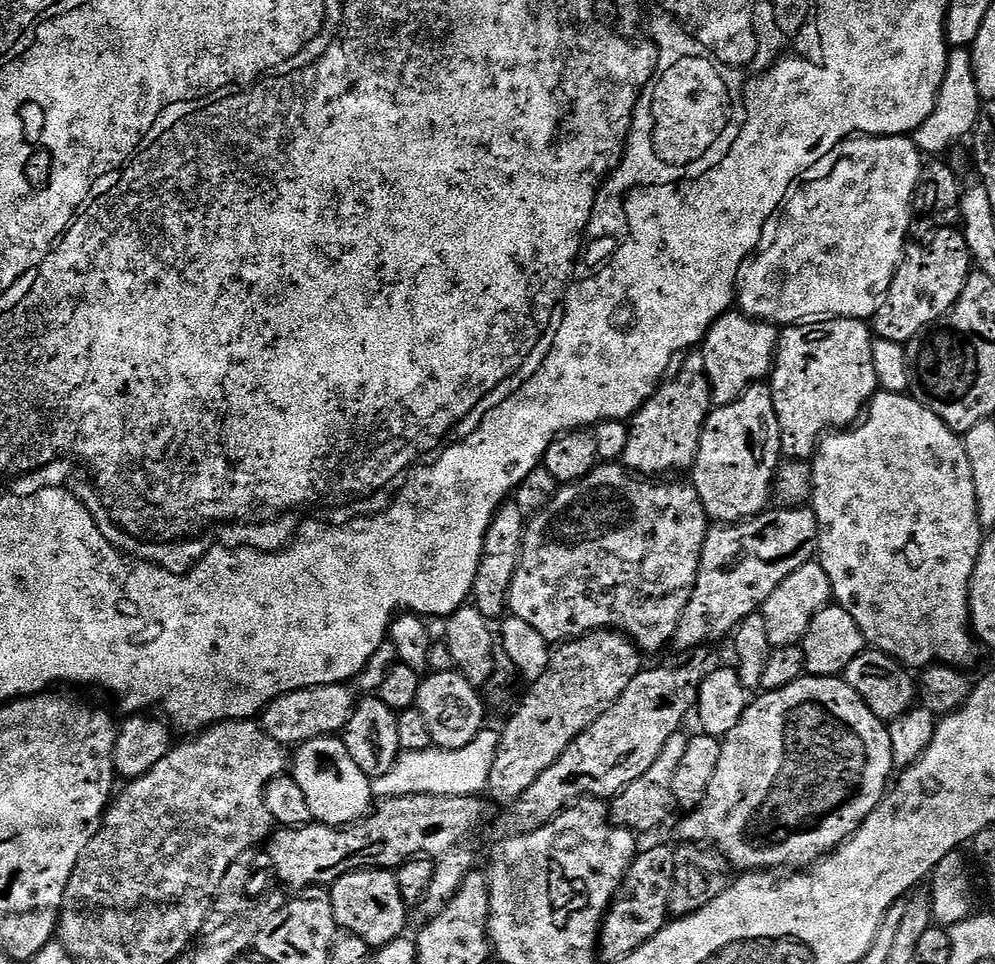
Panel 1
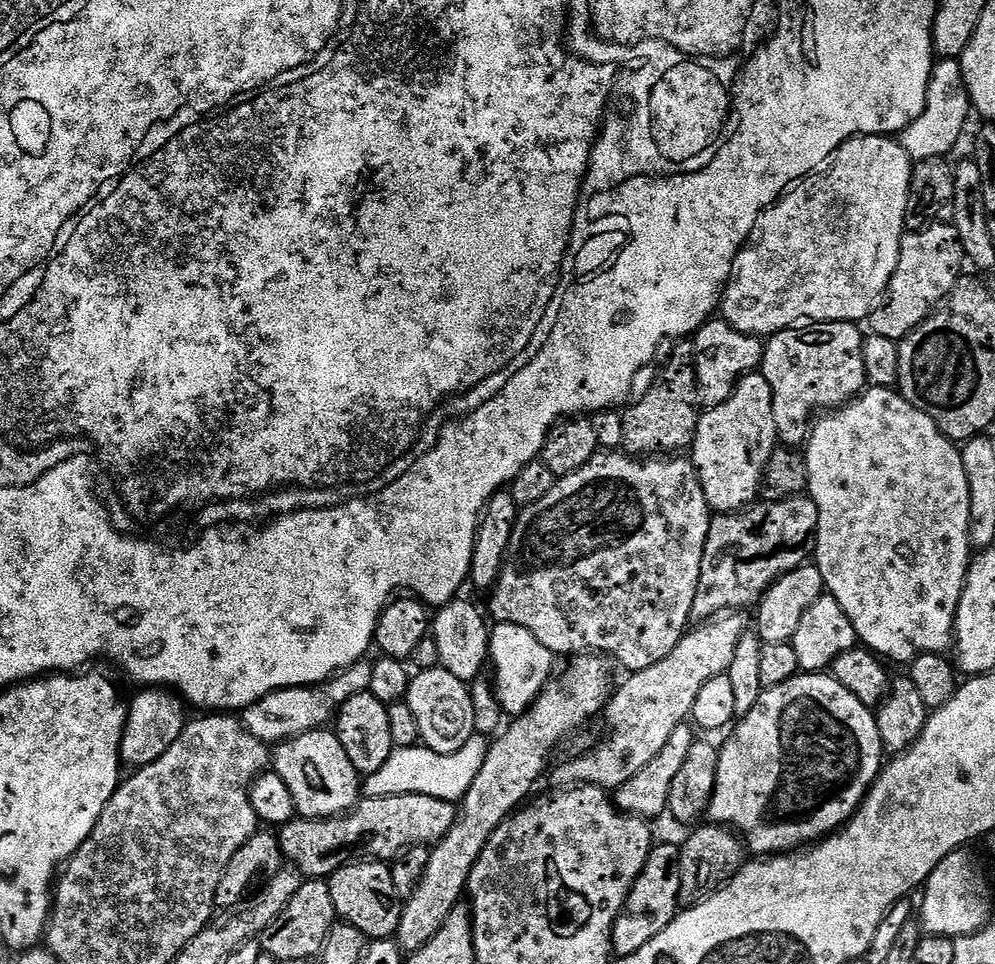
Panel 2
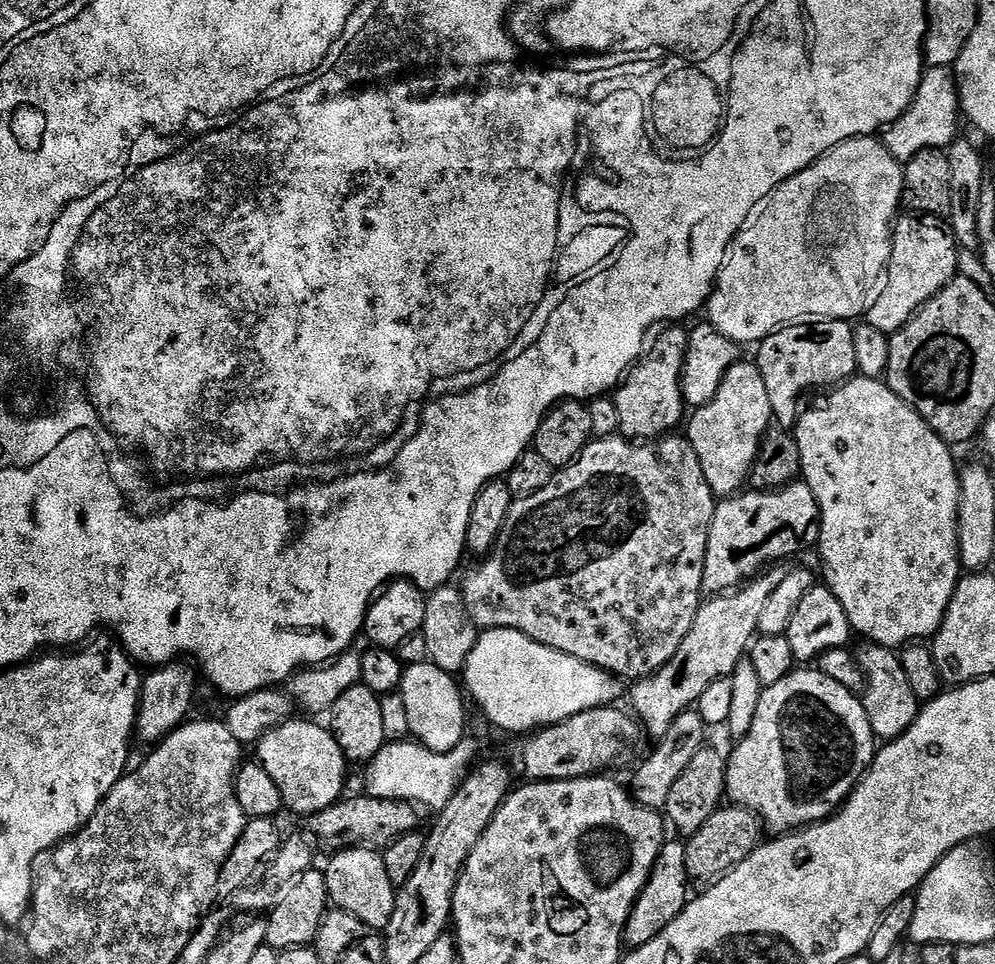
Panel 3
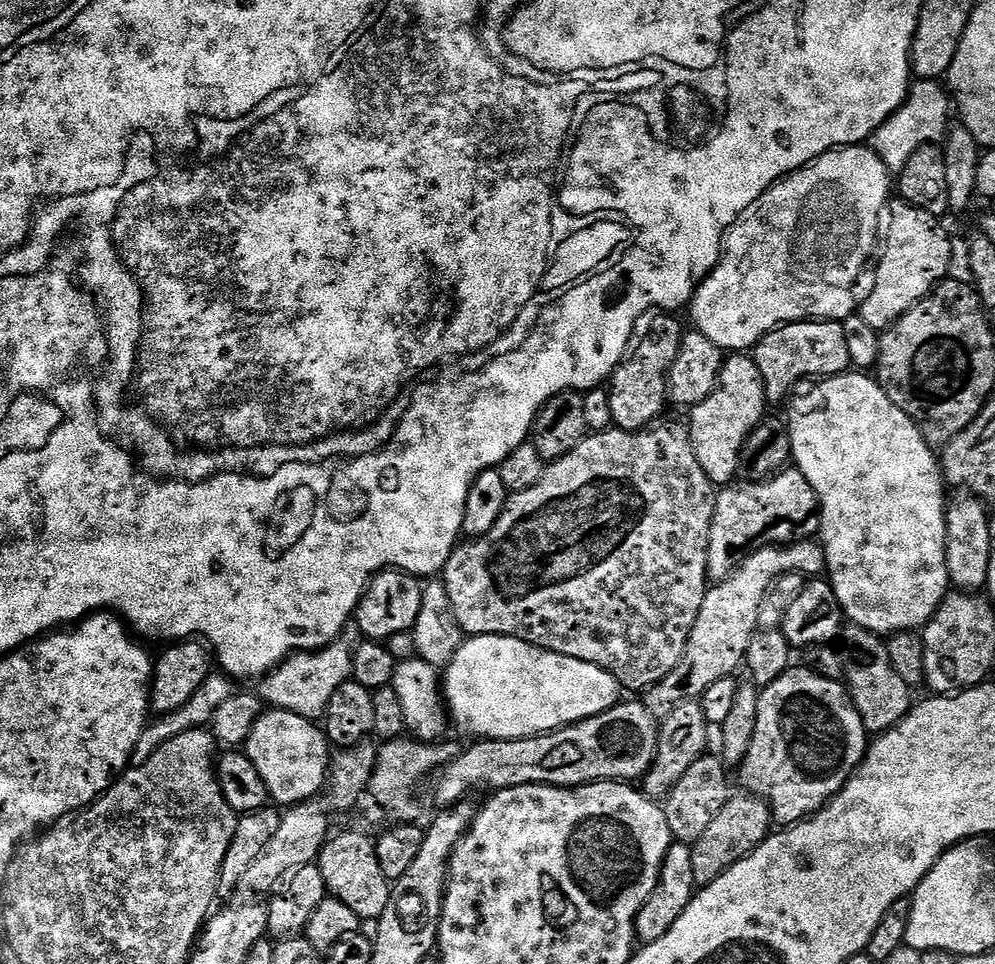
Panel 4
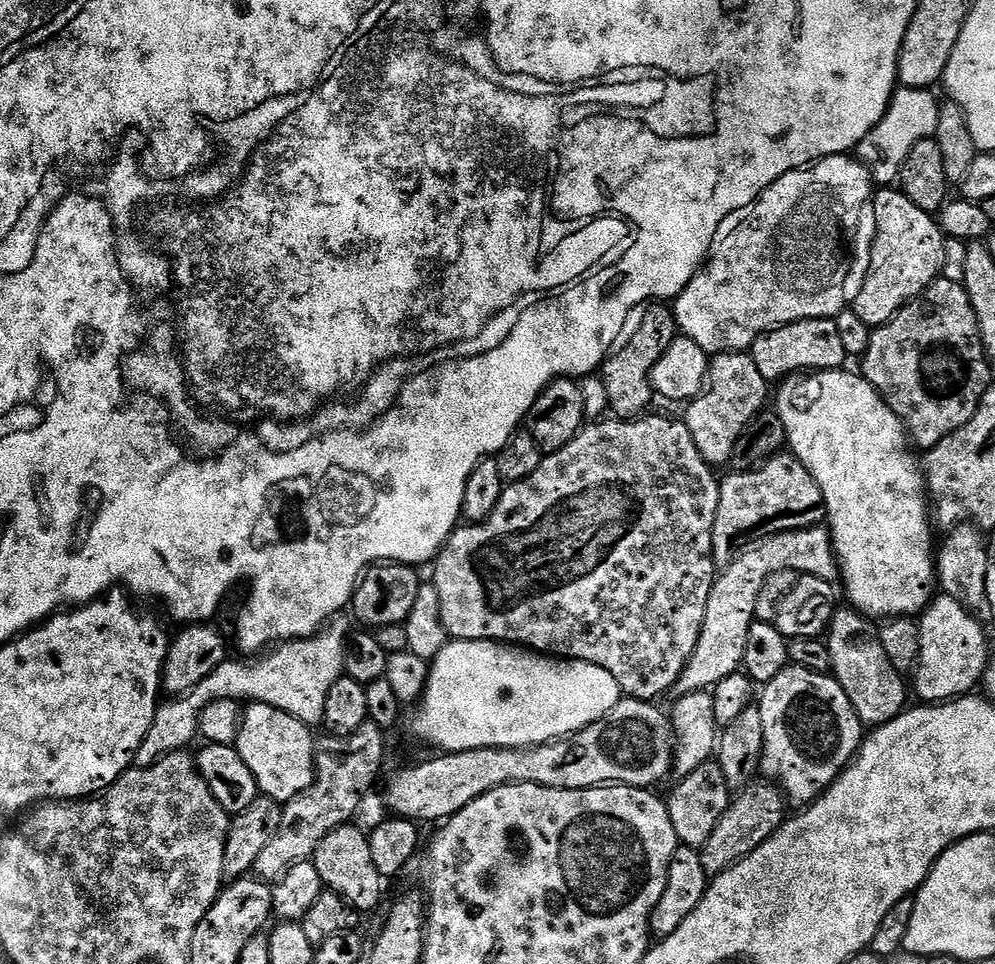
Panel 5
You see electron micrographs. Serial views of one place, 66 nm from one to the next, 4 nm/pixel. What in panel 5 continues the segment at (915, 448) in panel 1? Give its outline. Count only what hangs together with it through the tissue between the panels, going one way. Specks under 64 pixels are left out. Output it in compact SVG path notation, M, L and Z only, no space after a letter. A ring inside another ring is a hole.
M817 370L807 378L785 379L777 387L781 387L777 392L775 389L774 410L782 418L784 439L787 447L790 449L791 455L796 456L802 462L802 466L806 466L806 470L810 470L814 482L818 482L818 486L822 490L824 511L826 513L826 527L832 534L832 548L836 552L836 561L840 564L842 592L843 595L844 592L848 595L847 603L855 608L857 612L861 612L861 614L876 622L883 622L893 616L911 616L916 618L932 603L934 599L932 587L935 589L938 584L934 544L932 548L934 520L930 515L930 500L926 495L926 472L922 467L921 461L920 464L916 461L915 454L917 455L917 453L910 443L908 429L905 428L904 421L900 419L898 414L894 414L892 407L880 397L878 390L870 381L865 380L863 375L856 373L855 376L854 373L848 371Z

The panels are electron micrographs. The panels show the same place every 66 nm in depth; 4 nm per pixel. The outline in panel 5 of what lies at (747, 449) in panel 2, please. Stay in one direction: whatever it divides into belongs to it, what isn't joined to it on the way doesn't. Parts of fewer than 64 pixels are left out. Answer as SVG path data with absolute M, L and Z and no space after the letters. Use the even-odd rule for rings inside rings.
M747 351L743 352L721 352L713 355L710 360L708 370L708 383L704 391L687 405L688 413L682 416L685 424L688 425L690 434L694 438L694 446L698 446L698 454L706 458L706 462L713 466L725 464L731 465L732 455L742 438L742 434L748 428L749 424L765 411L766 403L770 400L769 381L762 378L762 370L754 366L751 355Z

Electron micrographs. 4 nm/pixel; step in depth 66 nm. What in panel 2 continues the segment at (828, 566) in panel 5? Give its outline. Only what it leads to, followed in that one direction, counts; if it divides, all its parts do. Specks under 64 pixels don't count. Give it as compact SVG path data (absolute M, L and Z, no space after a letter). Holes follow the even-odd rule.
M743 611L719 612L710 619L697 623L654 666L631 673L624 685L617 687L604 709L603 719L608 719L612 733L597 748L589 750L585 756L568 760L552 780L557 789L575 788L582 784L593 784L595 788L615 790L622 787L642 766L649 764L662 751L662 746L670 739L670 734L678 730L691 717L694 702L702 686L710 678L718 678L727 673L730 662L734 662L734 650L744 633L749 631L750 620Z

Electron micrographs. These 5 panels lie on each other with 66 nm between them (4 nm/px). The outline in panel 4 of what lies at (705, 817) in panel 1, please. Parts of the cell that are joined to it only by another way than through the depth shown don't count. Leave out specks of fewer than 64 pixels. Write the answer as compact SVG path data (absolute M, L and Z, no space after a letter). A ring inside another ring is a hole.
M793 666L782 674L782 678L778 678L773 684L767 685L761 691L760 701L758 702L758 726L754 730L754 742L750 746L750 750L746 754L746 758L738 765L740 772L740 784L745 793L753 796L759 796L760 799L766 801L772 808L772 818L777 825L791 826L798 824L802 820L820 812L827 804L844 789L846 782L855 774L856 769L864 763L864 755L868 753L868 745L870 743L870 733L864 729L862 718L858 714L858 710L854 706L851 696L848 694L847 687L839 680L831 680L830 678L819 676L805 666Z

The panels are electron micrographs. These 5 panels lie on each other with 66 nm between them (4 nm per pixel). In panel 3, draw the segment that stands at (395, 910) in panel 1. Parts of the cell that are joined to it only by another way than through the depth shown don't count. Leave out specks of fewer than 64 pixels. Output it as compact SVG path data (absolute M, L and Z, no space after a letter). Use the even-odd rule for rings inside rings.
M367 846L342 848L329 862L328 868L323 869L326 878L326 890L329 901L339 911L354 914L358 922L362 922L365 929L382 930L394 915L394 902L398 889L390 882L386 875L386 862L379 851Z

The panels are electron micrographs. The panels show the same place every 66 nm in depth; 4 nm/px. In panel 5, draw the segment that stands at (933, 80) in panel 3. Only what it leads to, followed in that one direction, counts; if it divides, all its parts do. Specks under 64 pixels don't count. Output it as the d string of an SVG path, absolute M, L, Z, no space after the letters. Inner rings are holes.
M897 87L892 94L892 101L882 122L862 140L856 149L857 157L872 174L873 181L880 186L888 186L899 177L902 166L910 150L918 142L931 140L938 130L941 101L936 100L937 93L927 88Z

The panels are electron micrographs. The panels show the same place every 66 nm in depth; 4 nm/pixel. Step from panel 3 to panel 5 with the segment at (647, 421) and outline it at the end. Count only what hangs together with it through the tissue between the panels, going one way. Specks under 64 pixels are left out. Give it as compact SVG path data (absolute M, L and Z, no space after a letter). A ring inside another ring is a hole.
M649 303L635 317L634 323L623 341L624 348L623 344L617 347L602 365L606 394L610 394L610 412L613 417L634 420L651 409L648 407L651 406L652 400L654 401L652 371L658 360L662 358L662 354L666 350L670 350L677 335L676 313L667 303Z

